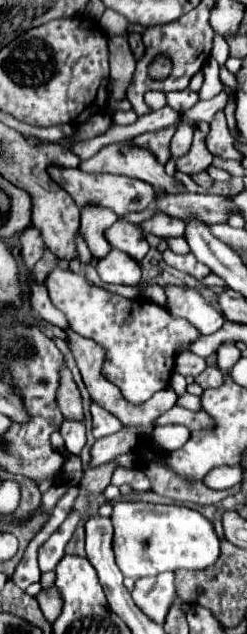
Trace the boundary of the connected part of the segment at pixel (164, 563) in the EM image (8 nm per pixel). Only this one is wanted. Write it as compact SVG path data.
M118 501L112 505L116 565L124 577L140 579L178 569L208 569L220 557L220 537L214 523L202 513L182 505L154 505L144 501Z

